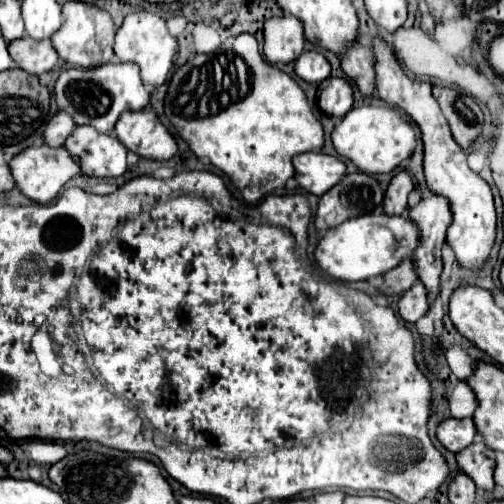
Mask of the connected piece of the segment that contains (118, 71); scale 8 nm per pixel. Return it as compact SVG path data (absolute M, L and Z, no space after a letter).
M109 62L97 68L69 68L57 78L53 96L59 110L69 112L77 126L87 124L105 134L113 132L121 112L143 110L149 104L149 92L139 78L137 64L133 62Z

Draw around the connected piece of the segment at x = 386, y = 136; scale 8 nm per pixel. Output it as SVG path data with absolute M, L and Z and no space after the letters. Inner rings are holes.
M359 106L347 112L347 116L335 126L333 134L335 152L351 160L365 174L387 174L405 162L415 150L415 132L393 108L387 106Z

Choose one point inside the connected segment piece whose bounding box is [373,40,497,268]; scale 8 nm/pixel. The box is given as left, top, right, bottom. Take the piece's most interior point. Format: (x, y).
(472, 233)

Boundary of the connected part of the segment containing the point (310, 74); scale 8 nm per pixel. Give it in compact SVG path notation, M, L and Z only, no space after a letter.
M303 52L295 62L293 62L293 72L305 80L305 82L323 82L331 74L331 66L327 58L319 52Z

